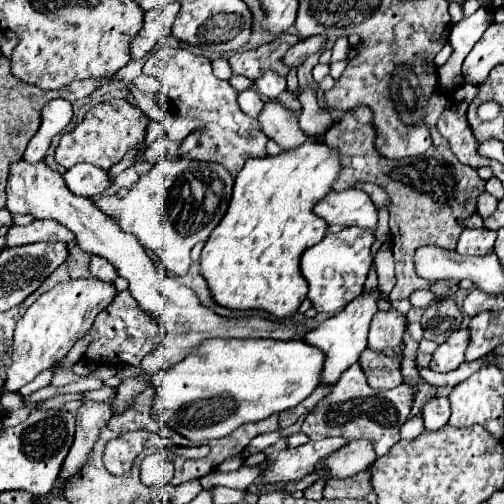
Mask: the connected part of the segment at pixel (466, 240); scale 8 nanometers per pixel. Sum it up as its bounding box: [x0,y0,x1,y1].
[457,228,495,256]

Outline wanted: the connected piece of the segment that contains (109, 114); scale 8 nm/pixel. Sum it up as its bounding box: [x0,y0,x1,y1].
[55,100,149,170]

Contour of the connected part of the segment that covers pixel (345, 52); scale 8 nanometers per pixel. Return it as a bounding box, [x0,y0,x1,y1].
[331,38,351,62]

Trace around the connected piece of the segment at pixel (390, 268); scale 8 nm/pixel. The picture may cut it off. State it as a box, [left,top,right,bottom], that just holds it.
[374,242,396,294]

